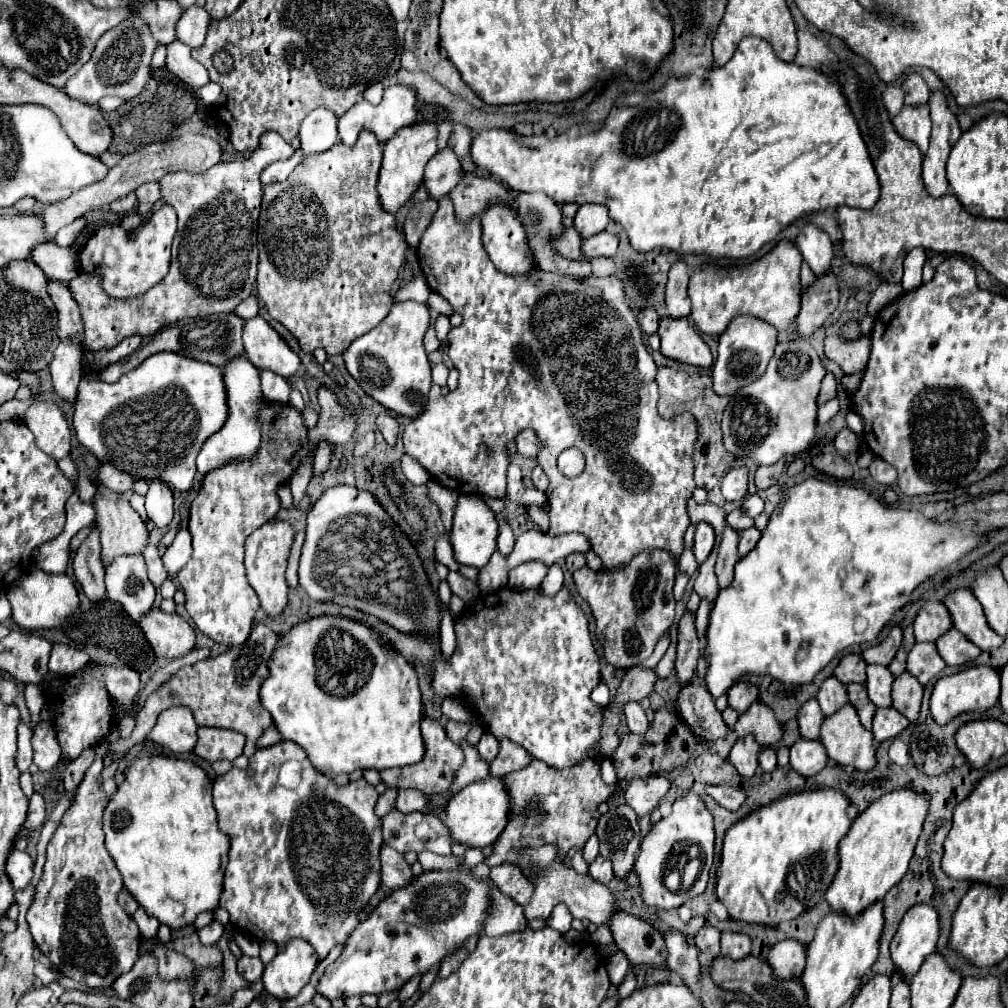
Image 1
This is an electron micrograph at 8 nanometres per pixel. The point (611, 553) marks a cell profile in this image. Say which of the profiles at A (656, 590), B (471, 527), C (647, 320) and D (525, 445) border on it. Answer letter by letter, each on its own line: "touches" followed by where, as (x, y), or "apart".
A: touches (640, 553)
B: touches (471, 494)
C: touches (639, 324)
D: touches (538, 438)

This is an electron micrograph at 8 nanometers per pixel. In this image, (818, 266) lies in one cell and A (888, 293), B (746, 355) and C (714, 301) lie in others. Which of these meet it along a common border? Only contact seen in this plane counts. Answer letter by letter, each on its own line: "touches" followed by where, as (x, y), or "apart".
A: apart
B: apart
C: touches (799, 251)

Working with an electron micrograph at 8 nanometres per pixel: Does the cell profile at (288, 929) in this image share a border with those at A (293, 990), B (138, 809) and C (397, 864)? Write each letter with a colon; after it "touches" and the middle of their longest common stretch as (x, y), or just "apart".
A: touches (304, 940)
B: touches (228, 841)
C: touches (379, 866)

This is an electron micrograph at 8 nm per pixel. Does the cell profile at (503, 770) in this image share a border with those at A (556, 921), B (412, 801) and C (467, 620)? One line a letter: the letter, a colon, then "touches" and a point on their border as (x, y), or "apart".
A: apart
B: apart
C: touches (520, 747)

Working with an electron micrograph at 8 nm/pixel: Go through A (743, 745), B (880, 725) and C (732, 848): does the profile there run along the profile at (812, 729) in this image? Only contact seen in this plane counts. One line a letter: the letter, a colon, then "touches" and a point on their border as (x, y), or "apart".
A: apart
B: apart
C: apart

